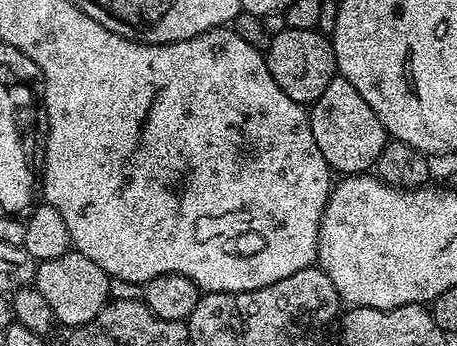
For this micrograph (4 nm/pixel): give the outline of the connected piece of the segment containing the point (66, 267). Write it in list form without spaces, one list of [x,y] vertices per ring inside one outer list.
[[[76,250],[65,252],[60,258],[43,260],[34,269],[33,287],[44,294],[48,306],[52,306],[54,319],[59,325],[67,324],[67,329],[73,330],[92,323],[96,314],[111,299],[110,284],[111,277],[107,276],[92,258],[80,254]]]

